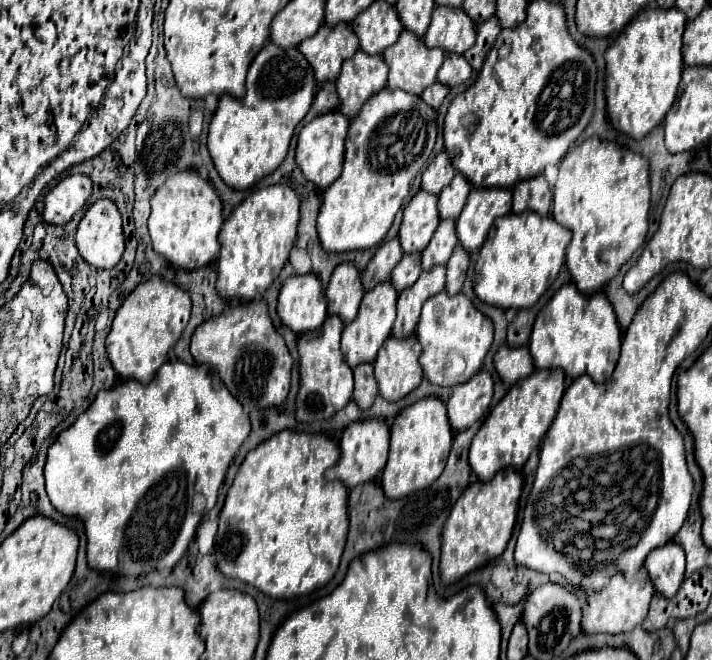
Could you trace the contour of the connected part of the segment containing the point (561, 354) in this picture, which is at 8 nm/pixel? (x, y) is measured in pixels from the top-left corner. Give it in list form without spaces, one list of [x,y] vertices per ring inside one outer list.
[[[574,282],[562,286],[538,314],[528,348],[536,368],[562,368],[570,378],[588,374],[594,382],[606,382],[620,356],[620,328],[610,300],[602,292],[584,296]]]

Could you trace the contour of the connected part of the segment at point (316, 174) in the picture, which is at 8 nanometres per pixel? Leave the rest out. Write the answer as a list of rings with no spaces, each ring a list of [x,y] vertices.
[[[334,110],[334,112],[320,114],[300,130],[298,146],[296,146],[296,162],[302,174],[322,190],[326,190],[342,172],[344,140],[346,140],[348,124],[350,124],[350,118],[344,116],[340,110]]]

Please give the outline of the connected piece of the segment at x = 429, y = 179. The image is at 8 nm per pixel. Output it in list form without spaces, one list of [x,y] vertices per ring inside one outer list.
[[[442,150],[426,166],[426,170],[422,174],[422,190],[430,192],[430,194],[438,194],[438,192],[442,192],[444,186],[448,186],[452,182],[454,174],[456,174],[456,170],[452,168],[448,154]]]

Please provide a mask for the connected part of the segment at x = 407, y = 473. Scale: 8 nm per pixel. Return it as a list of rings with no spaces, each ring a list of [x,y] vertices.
[[[428,396],[404,408],[390,430],[390,456],[382,472],[382,490],[388,498],[404,498],[416,490],[428,488],[444,470],[452,446],[452,428],[446,406],[440,398]]]

